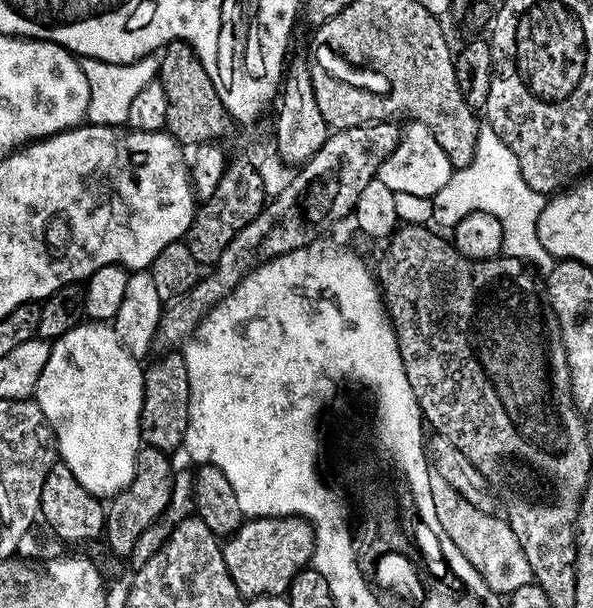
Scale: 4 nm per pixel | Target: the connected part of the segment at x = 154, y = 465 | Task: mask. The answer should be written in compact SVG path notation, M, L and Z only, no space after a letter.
M143 447L137 452L137 466L133 481L123 492L112 498L113 505L107 512L107 528L104 530L104 540L109 540L109 545L122 559L128 558L135 547L135 539L163 515L167 503L171 499L173 474L175 465L169 462L170 454L164 449L150 449Z

